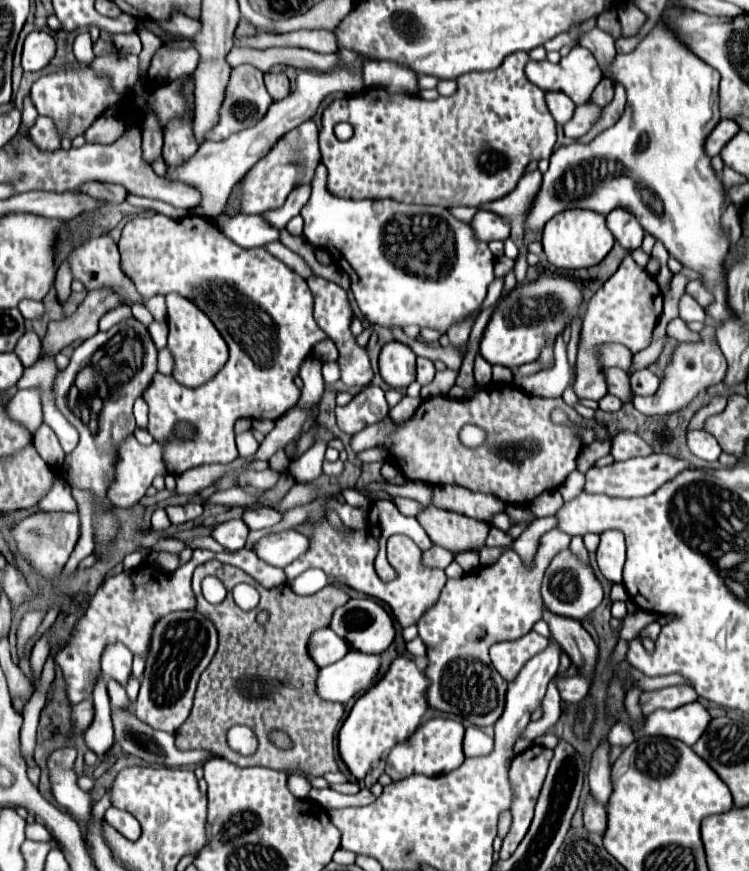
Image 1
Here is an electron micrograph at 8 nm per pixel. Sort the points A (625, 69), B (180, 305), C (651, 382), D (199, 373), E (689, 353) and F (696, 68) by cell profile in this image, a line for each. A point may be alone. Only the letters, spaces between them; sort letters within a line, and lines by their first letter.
A F
B D
C
E

